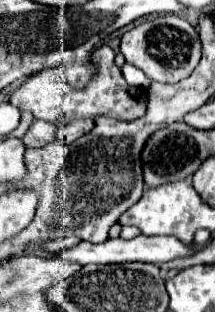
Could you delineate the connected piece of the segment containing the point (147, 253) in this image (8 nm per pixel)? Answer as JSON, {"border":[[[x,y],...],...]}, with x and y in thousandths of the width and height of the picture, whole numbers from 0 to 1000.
{"border":[[[637,756],[609,769],[572,769],[572,763],[507,763],[470,782],[433,782],[433,776],[395,776],[377,769],[367,782],[349,782],[340,795],[302,795],[284,801],[265,821],[358,840],[377,853],[395,846],[572,846],[572,840],[702,840],[702,846],[749,846],[749,840],[786,840],[805,827],[851,827],[851,821],[888,821],[907,801],[898,788],[870,788],[851,776],[833,776],[805,756]]]}

